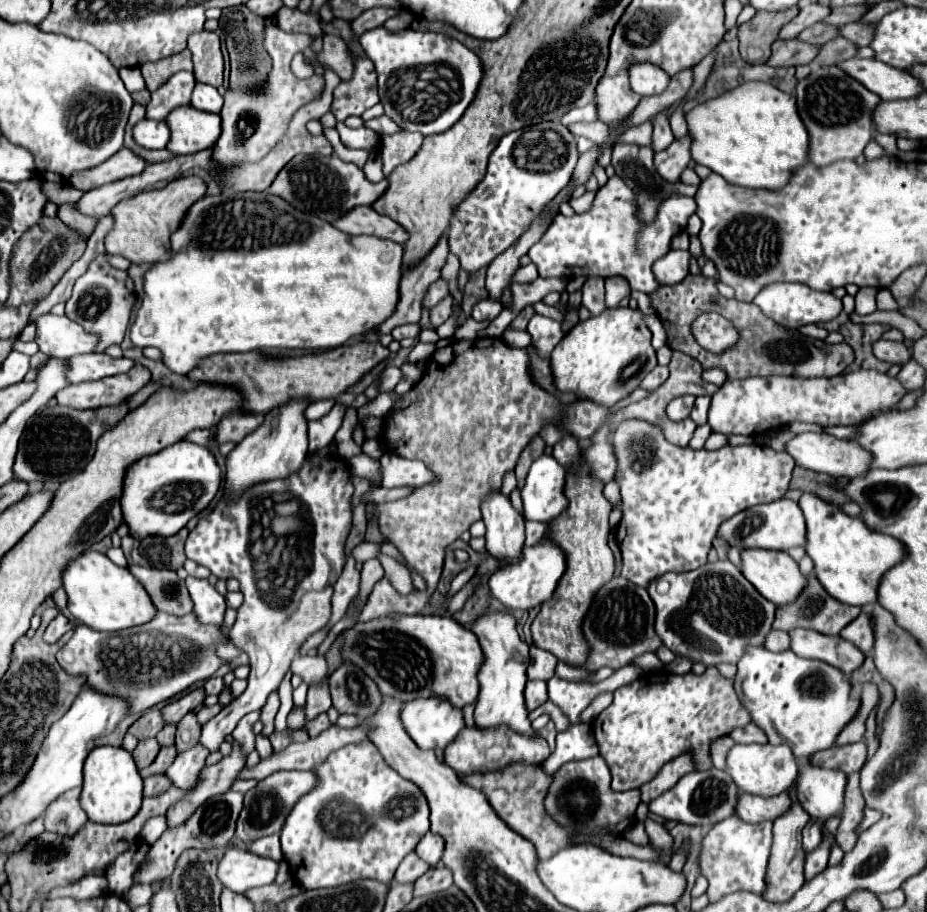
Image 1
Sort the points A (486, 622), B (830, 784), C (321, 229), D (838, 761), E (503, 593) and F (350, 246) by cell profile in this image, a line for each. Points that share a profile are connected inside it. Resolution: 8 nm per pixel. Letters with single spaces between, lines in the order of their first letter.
A
B
C F
D
E

